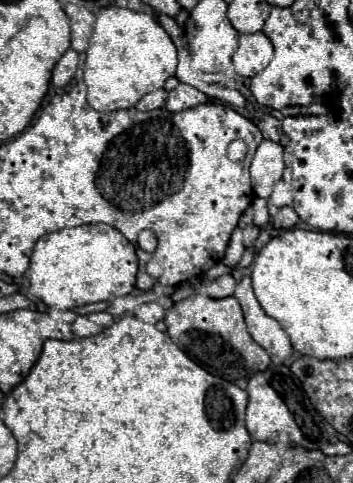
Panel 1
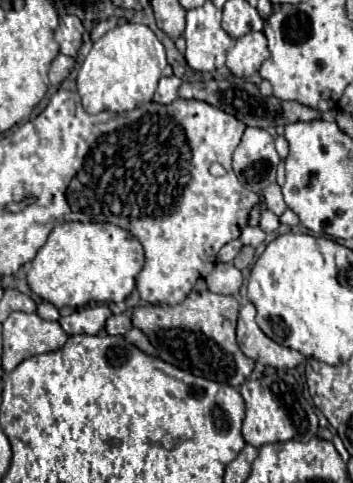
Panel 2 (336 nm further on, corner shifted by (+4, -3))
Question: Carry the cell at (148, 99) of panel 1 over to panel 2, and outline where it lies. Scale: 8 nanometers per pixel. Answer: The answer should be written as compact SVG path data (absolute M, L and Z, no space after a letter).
M162 77L160 79L160 83L158 83L158 89L156 89L156 93L154 93L154 99L152 101L156 101L156 103L162 103L162 105L168 105L168 103L172 103L178 95L178 87L180 87L180 79L178 77Z

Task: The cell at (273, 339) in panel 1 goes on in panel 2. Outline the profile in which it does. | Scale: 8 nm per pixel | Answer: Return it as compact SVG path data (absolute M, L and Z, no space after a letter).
M246 303L240 309L236 335L242 353L254 361L260 361L262 365L270 365L276 369L290 369L304 361L302 353L292 351L290 347L282 347L262 333L262 329L256 323L256 307L252 303Z

